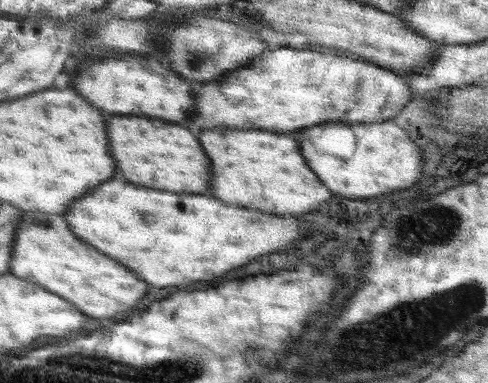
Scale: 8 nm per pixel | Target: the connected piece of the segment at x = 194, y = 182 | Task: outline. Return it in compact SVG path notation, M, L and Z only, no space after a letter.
M118 116L108 120L108 134L112 156L118 162L118 174L128 178L128 182L170 192L203 195L208 192L212 180L212 164L202 144L188 128L162 120L152 120L150 124L148 118Z

